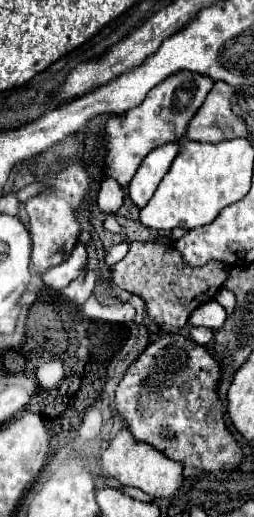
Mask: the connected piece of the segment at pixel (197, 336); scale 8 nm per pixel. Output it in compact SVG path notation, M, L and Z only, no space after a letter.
M191 328L189 338L199 346L207 346L213 340L213 330L209 330L209 328Z

